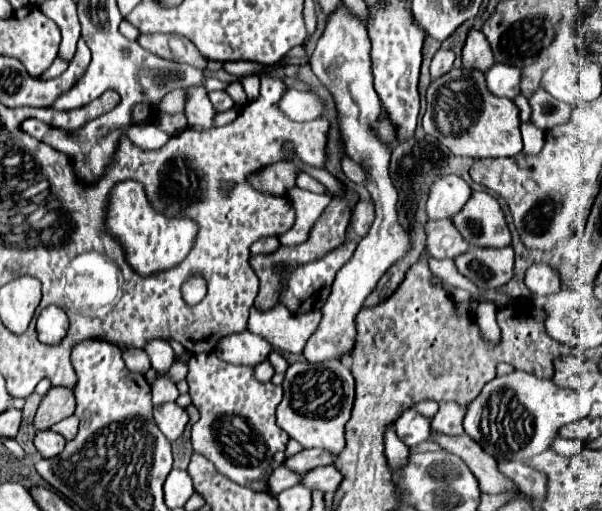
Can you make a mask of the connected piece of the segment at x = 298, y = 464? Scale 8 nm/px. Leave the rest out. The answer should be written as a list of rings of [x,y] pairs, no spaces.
[[[320,448],[302,450],[302,452],[298,452],[298,454],[284,460],[284,466],[290,468],[292,472],[298,472],[300,476],[306,474],[308,470],[312,470],[312,468],[326,466],[326,464],[332,464],[332,458],[330,458],[328,452],[322,452]]]

